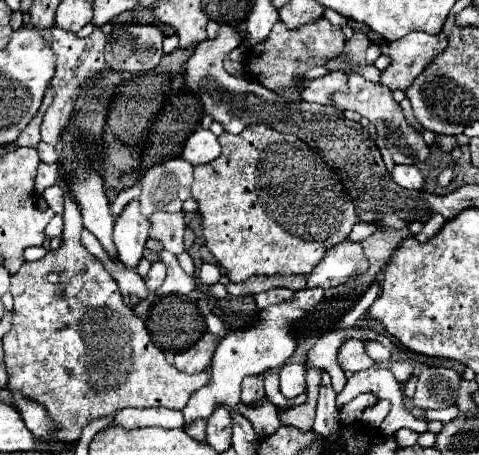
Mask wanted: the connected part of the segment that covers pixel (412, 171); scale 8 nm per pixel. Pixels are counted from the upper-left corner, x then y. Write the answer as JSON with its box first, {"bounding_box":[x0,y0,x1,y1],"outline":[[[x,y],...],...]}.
{"bounding_box":[393,166,423,190],"outline":[[[395,166],[393,180],[409,190],[419,190],[423,186],[423,174],[415,166]]]}

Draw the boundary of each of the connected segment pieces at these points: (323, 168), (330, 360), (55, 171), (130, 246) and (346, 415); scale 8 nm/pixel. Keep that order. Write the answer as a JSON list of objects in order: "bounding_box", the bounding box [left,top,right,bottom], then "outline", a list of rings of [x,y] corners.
[{"bounding_box":[191,124,359,282],"outline":[[[255,124],[255,126],[245,128],[237,136],[223,132],[219,136],[219,144],[221,144],[223,152],[221,152],[221,156],[217,160],[213,160],[209,164],[203,164],[203,166],[195,166],[195,182],[193,182],[191,192],[193,192],[193,198],[199,202],[201,226],[203,226],[203,236],[205,236],[207,248],[213,252],[215,260],[227,270],[227,278],[231,282],[243,282],[249,276],[257,276],[257,274],[309,274],[321,262],[325,252],[331,246],[343,242],[351,234],[351,228],[359,222],[357,220],[357,212],[355,212],[355,204],[353,204],[351,196],[345,192],[345,188],[341,184],[341,178],[325,164],[325,160],[321,160],[321,156],[315,150],[311,150],[297,136],[281,134],[281,132],[275,132],[269,126]]]},{"bounding_box":[307,326,395,393],"outline":[[[353,326],[349,328],[341,328],[336,331],[331,331],[323,334],[317,344],[313,346],[313,350],[307,354],[307,364],[315,366],[315,368],[323,368],[329,372],[331,382],[335,392],[339,393],[346,385],[347,378],[343,374],[343,370],[337,362],[338,349],[345,338],[353,338],[358,340],[377,339],[384,346],[395,346],[387,337],[376,333],[369,328],[361,328]]]},{"bounding_box":[34,164,60,195],"outline":[[[39,164],[37,178],[34,180],[35,193],[41,195],[46,188],[59,182],[60,168],[55,164]]]},{"bounding_box":[113,200,149,268],"outline":[[[133,200],[117,218],[113,230],[113,244],[117,258],[125,268],[137,268],[147,242],[149,220],[139,210],[139,200]]]},{"bounding_box":[340,394,377,424],"outline":[[[359,394],[357,398],[354,398],[341,408],[340,423],[351,424],[359,422],[363,410],[369,408],[369,406],[373,406],[375,402],[377,402],[377,396],[375,394]]]}]

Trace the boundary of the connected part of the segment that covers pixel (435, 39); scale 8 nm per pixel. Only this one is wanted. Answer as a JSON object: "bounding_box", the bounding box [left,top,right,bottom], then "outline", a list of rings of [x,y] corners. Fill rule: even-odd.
{"bounding_box":[381,32,447,90],"outline":[[[409,32],[397,42],[387,42],[381,46],[383,54],[391,56],[391,66],[381,72],[381,82],[389,90],[405,90],[413,84],[415,76],[427,68],[433,56],[447,48],[447,36],[443,32],[431,36],[425,32]]]}

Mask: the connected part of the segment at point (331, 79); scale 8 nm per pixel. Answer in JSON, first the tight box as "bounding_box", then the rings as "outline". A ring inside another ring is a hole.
{"bounding_box":[301,72,347,104],"outline":[[[329,72],[315,80],[305,80],[301,90],[301,100],[305,102],[317,102],[317,104],[329,104],[331,94],[337,90],[345,90],[347,86],[347,74],[345,72]]]}

